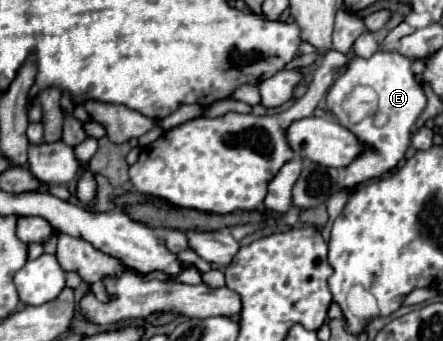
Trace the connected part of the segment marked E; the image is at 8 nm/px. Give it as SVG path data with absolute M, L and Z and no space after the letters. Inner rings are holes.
M375 52L371 58L353 58L347 64L347 70L335 80L335 84L329 90L327 96L327 108L339 118L339 122L349 128L361 142L367 142L371 150L363 152L357 160L353 160L345 168L345 178L341 182L341 188L355 188L357 184L369 180L369 178L379 178L391 168L397 166L397 162L405 156L405 150L411 140L411 128L419 114L425 110L427 98L417 82L413 70L411 70L413 60L397 54L397 52ZM357 88L371 88L375 92L375 104L367 114L363 116L361 122L351 120L351 112L345 110L345 102L349 100L351 92Z

